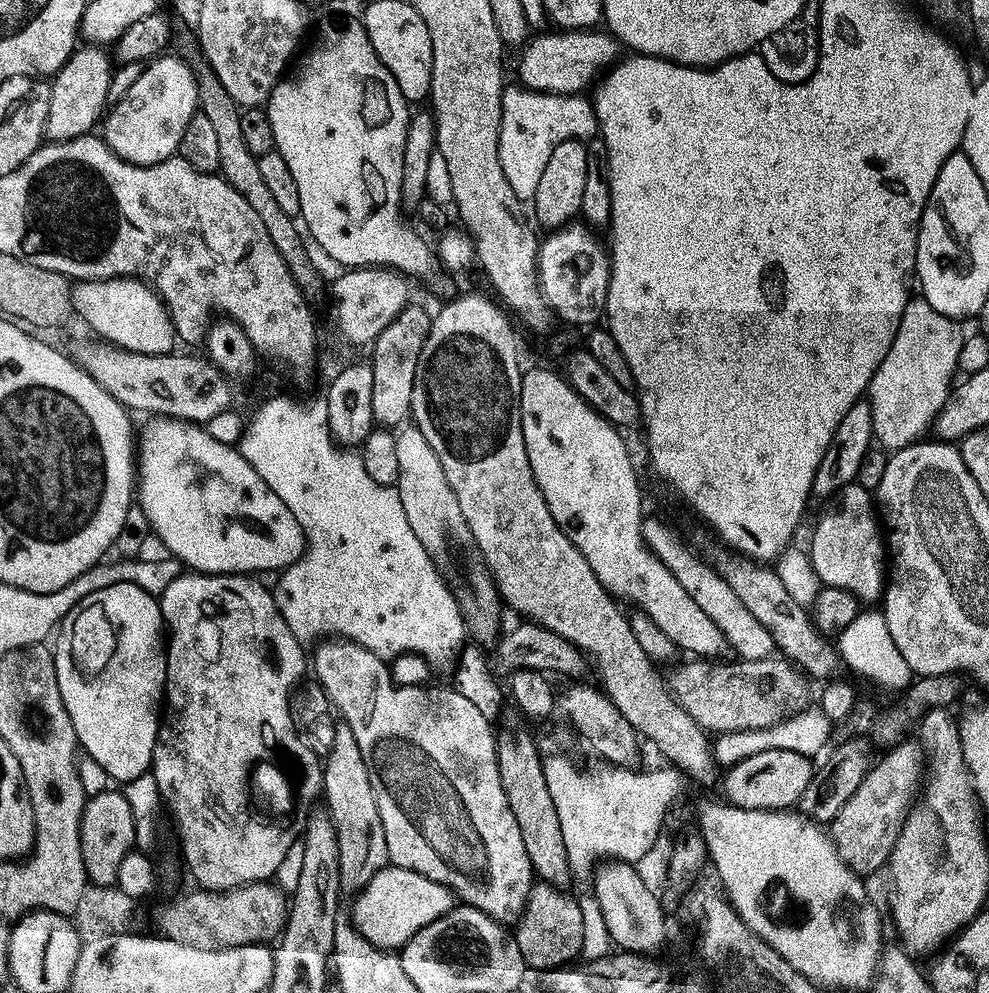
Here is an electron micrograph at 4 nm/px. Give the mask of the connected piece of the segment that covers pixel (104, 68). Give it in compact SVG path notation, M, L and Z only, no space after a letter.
M80 46L68 57L68 61L51 77L50 114L46 114L45 137L49 141L73 140L87 136L101 123L109 107L108 87L114 71L113 61L103 47Z

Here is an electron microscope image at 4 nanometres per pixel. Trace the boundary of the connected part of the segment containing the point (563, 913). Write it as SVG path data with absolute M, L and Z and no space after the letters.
M543 882L533 883L524 912L514 925L518 950L529 969L555 970L568 966L581 955L584 948L582 910L579 899L570 898L563 887Z

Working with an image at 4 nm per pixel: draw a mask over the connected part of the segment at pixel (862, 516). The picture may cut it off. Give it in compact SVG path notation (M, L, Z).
M855 482L838 489L836 495L827 501L824 513L816 520L816 529L812 532L812 550L810 557L814 571L821 585L841 588L854 594L861 602L879 601L886 587L886 568L880 565L882 556L882 528L878 523L878 512L874 507L874 496L867 488Z

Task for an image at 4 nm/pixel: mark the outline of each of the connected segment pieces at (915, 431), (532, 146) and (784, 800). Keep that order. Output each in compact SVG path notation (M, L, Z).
M922 298L909 299L906 310L900 319L898 334L894 334L894 342L890 350L886 350L886 358L878 366L868 384L866 399L872 415L872 434L875 443L885 450L899 450L917 443L924 431L931 429L936 423L936 415L942 410L949 392L954 387L952 375L957 375L958 354L962 350L964 336L960 332L961 325L951 320L946 314L938 314L930 302Z
M523 86L505 87L502 94L502 118L500 119L500 137L498 138L498 162L502 164L502 174L510 184L510 190L518 198L532 198L545 171L550 154L560 142L566 139L587 142L597 135L598 125L596 112L592 108L591 99L587 95L559 96L553 92L536 92L533 88Z
M762 750L758 754L750 754L745 760L739 760L723 773L723 799L736 808L788 810L799 805L806 786L810 786L813 771L813 761L794 750Z

